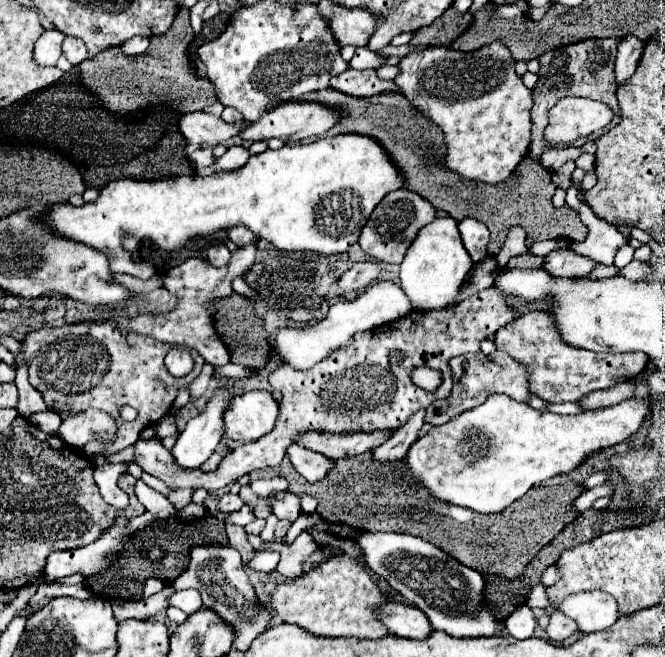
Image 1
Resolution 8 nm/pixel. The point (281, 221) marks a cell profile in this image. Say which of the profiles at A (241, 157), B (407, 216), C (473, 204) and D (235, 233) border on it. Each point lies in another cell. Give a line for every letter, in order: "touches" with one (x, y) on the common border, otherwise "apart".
A: touches (224, 171)
B: touches (374, 208)
C: touches (379, 144)
D: touches (246, 227)

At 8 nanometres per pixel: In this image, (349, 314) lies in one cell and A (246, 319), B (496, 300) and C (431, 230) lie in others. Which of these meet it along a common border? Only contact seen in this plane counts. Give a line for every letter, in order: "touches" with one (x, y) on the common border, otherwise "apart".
A: touches (271, 352)
B: touches (344, 344)
C: touches (406, 297)

